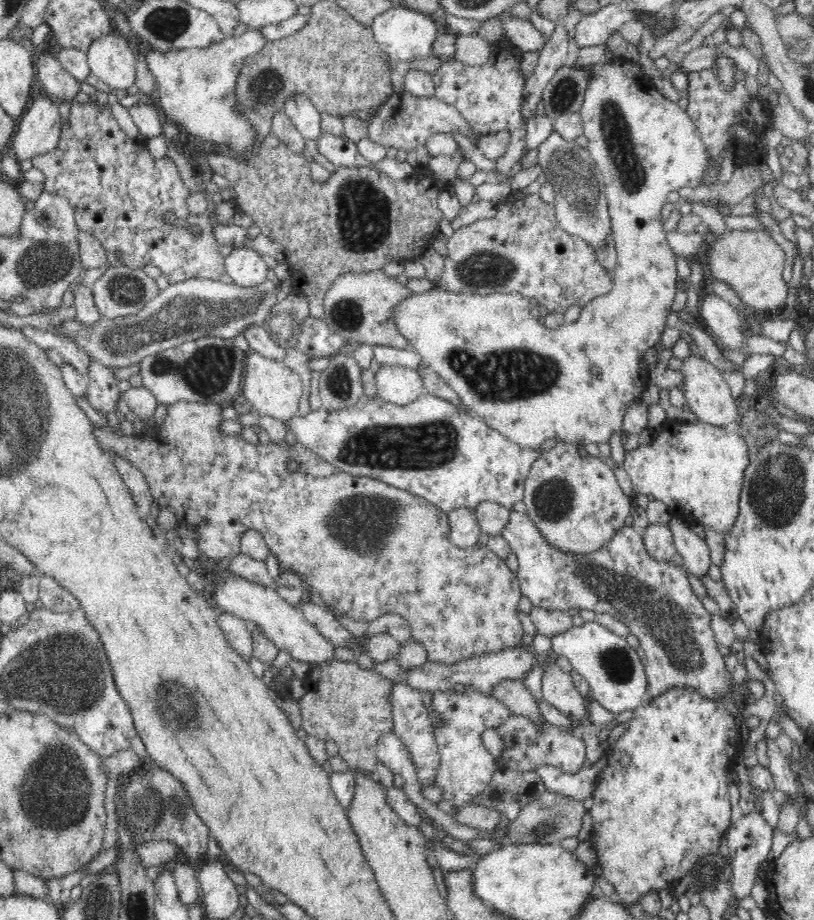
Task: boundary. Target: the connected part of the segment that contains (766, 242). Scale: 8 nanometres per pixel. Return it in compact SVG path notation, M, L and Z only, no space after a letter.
M731 230L724 232L721 238L712 240L710 245L710 255L704 262L710 268L713 280L718 279L729 284L744 306L752 306L763 315L780 311L788 296L788 283L782 277L786 256L768 231Z

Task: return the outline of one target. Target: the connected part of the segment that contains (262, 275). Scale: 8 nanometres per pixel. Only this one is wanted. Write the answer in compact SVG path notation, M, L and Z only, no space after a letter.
M234 247L231 254L224 258L224 262L225 272L244 290L251 290L254 286L266 282L268 278L266 262L252 249Z

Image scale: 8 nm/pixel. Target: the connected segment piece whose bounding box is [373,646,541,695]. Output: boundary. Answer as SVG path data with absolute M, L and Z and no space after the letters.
M525 646L508 647L494 653L484 653L483 655L474 655L473 657L464 659L462 662L454 664L442 663L442 661L426 661L422 666L414 667L404 671L398 665L398 659L390 659L381 663L374 663L374 670L378 671L382 676L389 678L395 683L409 683L412 688L420 692L433 693L452 689L454 684L463 684L472 687L476 691L491 695L491 690L495 684L502 682L504 679L520 679L524 681L525 673L532 671L533 665L541 661L536 654L526 651Z

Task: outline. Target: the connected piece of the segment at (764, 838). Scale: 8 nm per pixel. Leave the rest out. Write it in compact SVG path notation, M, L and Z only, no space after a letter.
M755 810L729 826L726 842L728 842L732 867L731 887L738 900L750 896L752 886L757 883L758 868L764 860L767 860L766 856L770 854L770 848L772 848L772 840L774 840L772 834L773 827L762 817L761 813Z

